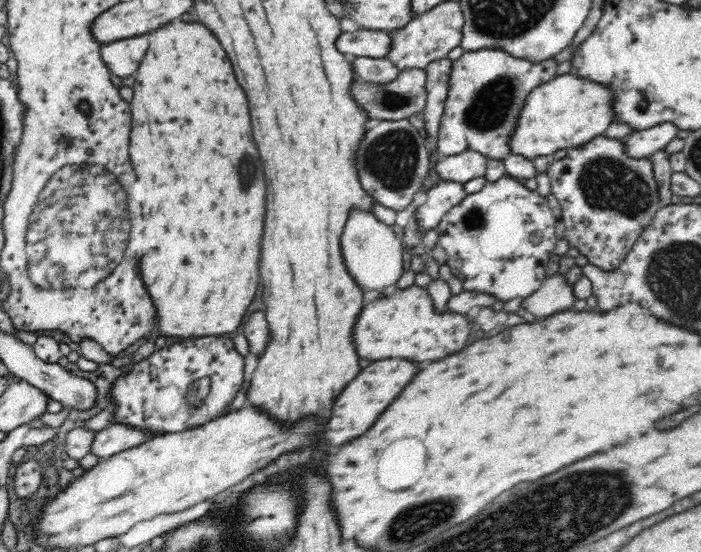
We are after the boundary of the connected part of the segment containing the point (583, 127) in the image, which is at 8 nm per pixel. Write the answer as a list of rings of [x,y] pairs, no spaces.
[[[569,73],[554,77],[537,86],[524,99],[513,129],[507,136],[508,155],[516,154],[532,161],[536,156],[546,156],[564,148],[582,146],[603,135],[612,121],[611,96],[607,88]]]

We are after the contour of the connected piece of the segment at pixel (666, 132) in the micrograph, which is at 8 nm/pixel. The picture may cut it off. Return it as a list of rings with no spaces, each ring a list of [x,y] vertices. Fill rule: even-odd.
[[[662,122],[652,128],[632,131],[621,138],[624,154],[636,160],[648,159],[651,154],[663,150],[670,140],[674,140],[677,131],[677,126],[671,122]]]

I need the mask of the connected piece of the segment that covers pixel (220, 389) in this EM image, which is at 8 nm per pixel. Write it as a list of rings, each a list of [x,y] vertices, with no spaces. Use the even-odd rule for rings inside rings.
[[[202,336],[190,338],[155,350],[148,358],[134,364],[132,370],[119,376],[109,388],[105,406],[114,406],[113,422],[127,424],[136,430],[155,434],[177,433],[202,426],[223,415],[243,383],[244,358],[227,337]]]

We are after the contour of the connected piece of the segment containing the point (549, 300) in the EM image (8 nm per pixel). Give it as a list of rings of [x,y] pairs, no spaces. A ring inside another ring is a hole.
[[[556,273],[545,278],[539,290],[524,297],[521,308],[525,308],[536,318],[546,318],[546,316],[569,310],[575,300],[572,287],[566,283],[564,276]]]

